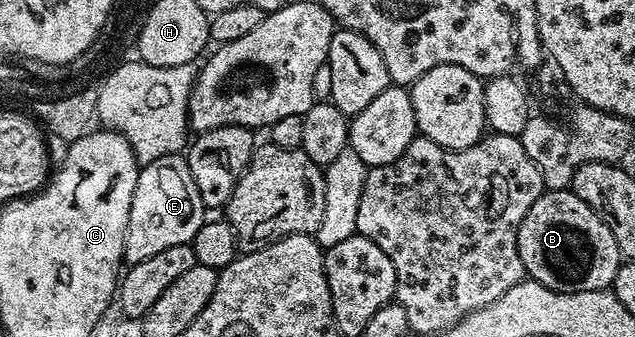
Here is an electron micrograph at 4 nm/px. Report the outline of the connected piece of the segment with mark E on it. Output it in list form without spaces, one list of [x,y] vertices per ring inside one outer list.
[[[183,153],[167,154],[153,162],[143,163],[140,167],[138,184],[134,188],[134,200],[130,200],[130,220],[124,245],[124,262],[128,266],[138,264],[142,260],[150,260],[150,256],[174,248],[174,244],[189,244],[198,232],[200,225],[206,221],[206,208],[202,204],[202,196],[198,196],[198,184],[194,176],[190,176],[190,164]]]

